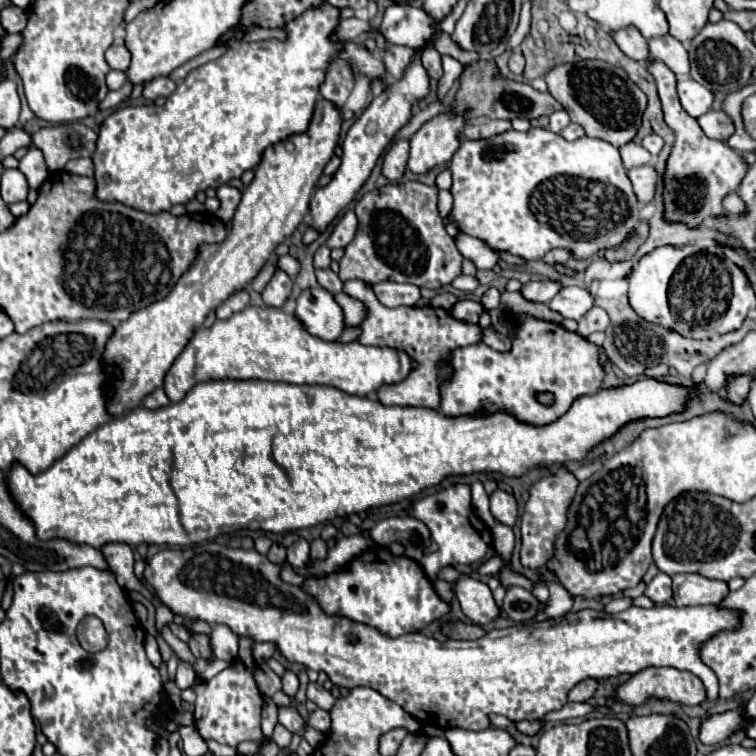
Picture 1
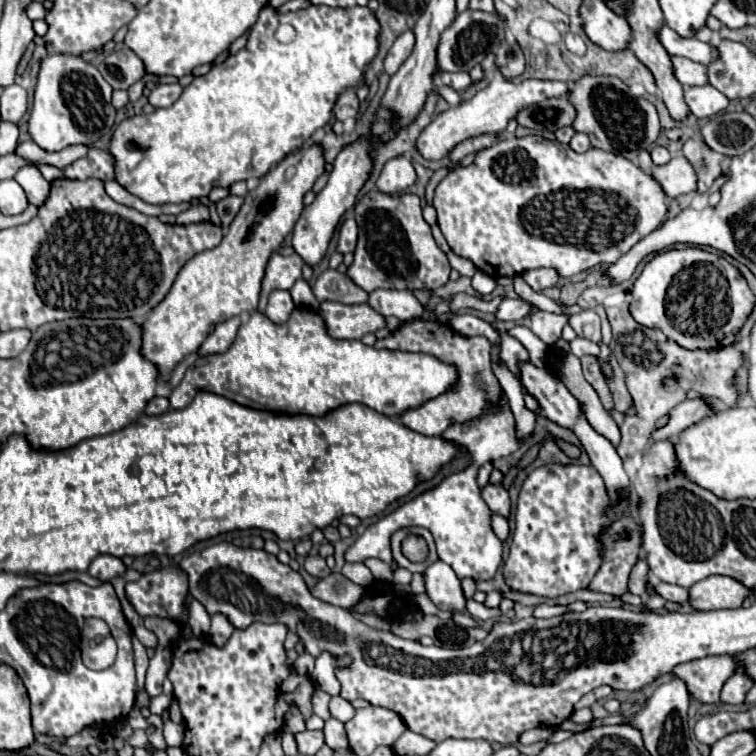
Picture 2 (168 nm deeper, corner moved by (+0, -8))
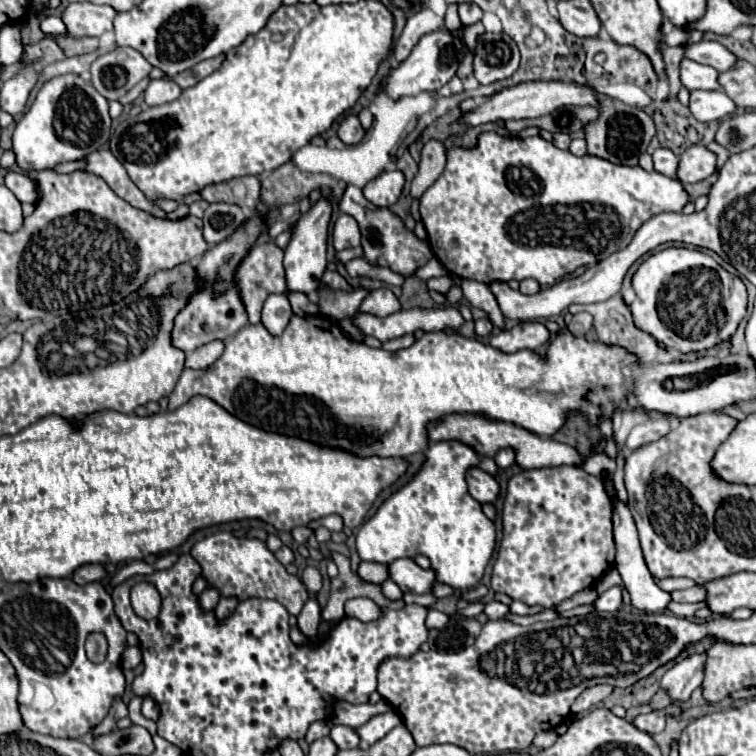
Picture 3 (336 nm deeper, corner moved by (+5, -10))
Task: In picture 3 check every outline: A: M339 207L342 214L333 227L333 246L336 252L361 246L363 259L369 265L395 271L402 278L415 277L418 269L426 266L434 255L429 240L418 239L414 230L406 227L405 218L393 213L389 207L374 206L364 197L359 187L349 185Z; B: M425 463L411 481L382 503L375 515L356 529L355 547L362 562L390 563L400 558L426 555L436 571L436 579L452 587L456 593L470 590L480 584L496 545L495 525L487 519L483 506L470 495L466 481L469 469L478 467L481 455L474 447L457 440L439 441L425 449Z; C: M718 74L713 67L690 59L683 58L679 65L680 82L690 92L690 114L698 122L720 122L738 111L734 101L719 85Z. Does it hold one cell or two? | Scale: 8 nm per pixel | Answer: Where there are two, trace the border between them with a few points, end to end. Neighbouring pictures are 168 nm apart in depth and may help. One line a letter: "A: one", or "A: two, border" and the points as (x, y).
A: two, border (342, 214), (348, 214), (357, 223), (360, 233), (360, 245)
B: one
C: two, border (721, 90), (695, 89), (689, 91)

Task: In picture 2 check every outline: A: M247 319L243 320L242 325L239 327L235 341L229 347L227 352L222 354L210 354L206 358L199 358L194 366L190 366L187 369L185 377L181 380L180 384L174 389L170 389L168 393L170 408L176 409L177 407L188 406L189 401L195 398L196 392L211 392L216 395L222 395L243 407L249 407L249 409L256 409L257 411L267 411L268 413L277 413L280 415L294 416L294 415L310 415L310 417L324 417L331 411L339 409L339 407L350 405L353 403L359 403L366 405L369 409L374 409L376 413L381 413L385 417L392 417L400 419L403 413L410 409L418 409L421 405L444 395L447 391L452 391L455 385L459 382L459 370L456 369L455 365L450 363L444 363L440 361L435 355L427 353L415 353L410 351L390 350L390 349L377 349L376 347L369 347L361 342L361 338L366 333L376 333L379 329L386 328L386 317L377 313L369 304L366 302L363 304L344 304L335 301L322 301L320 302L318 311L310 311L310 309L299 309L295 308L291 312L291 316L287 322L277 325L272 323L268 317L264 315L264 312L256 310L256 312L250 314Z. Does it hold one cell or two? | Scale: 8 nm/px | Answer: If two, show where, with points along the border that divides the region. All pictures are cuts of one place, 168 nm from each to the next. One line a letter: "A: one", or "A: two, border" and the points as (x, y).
A: two, border (318, 311), (326, 324), (327, 332), (331, 336), (360, 340)

